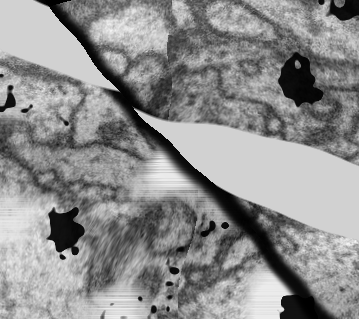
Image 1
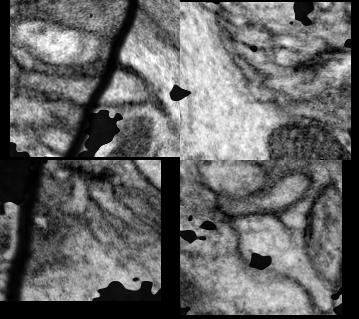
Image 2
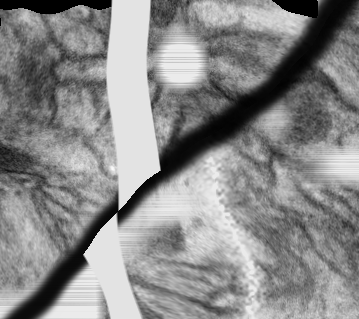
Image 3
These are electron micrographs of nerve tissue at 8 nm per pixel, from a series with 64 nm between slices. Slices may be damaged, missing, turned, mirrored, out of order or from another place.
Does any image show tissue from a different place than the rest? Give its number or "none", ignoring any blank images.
none

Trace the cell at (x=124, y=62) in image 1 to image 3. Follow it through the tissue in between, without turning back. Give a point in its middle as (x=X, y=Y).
(x=100, y=70)

